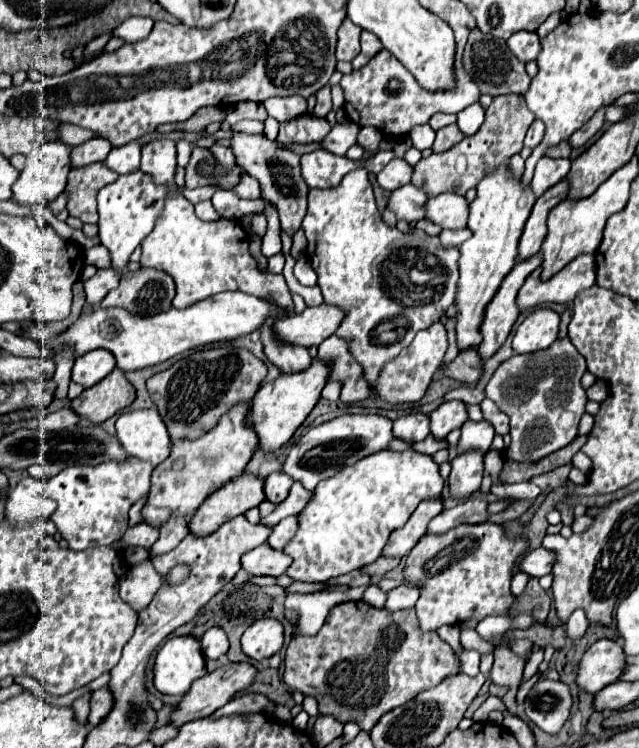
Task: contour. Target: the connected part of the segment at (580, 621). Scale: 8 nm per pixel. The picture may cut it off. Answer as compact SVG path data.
M576 610L566 624L566 638L572 642L578 642L586 634L586 630L588 630L588 620L582 610Z

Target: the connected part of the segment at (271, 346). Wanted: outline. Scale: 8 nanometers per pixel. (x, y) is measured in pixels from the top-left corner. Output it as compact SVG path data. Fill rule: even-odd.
M262 328L262 344L266 358L282 370L282 374L304 372L312 364L312 356L304 346L280 344L272 336L268 336L268 328Z

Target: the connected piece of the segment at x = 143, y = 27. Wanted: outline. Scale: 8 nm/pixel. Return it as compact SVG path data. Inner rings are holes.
M128 18L124 20L112 34L126 40L126 42L138 42L150 36L154 22L150 18Z

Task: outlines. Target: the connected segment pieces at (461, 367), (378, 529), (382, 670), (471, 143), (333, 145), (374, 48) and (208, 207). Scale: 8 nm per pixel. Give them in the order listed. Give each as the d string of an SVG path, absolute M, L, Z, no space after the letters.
M466 348L466 350L460 350L450 364L442 364L438 372L454 380L472 384L472 382L478 382L482 374L482 360L474 348Z
M384 450L362 458L354 466L342 468L328 482L324 480L316 486L314 500L302 510L300 528L284 548L284 552L294 558L286 574L302 582L326 582L328 578L372 564L382 554L382 548L390 532L396 530L398 526L404 526L420 502L442 496L444 484L446 482L440 476L440 464L436 464L430 454L420 454L416 450L404 450L404 452Z
M362 600L334 606L316 636L292 638L284 664L284 682L314 696L320 714L332 714L340 722L356 720L366 732L384 712L434 688L444 676L460 672L454 650L436 632L420 632L414 608L390 614Z
M502 94L492 100L492 104L486 108L486 120L480 126L480 130L472 136L466 136L462 142L454 144L448 152L430 154L428 158L422 158L414 166L412 184L420 188L428 198L438 196L442 192L456 192L466 194L470 188L476 188L476 184L488 176L494 168L498 168L504 160L518 154L522 150L524 134L528 126L532 124L534 114L524 104L522 96L518 94Z
M354 122L334 124L330 134L324 138L322 148L336 154L336 156L344 156L348 152L348 148L356 144L358 132L360 132L360 124L354 124Z
M362 30L362 50L360 50L360 54L356 56L356 60L352 60L354 70L362 68L362 66L364 66L380 48L382 48L380 40L376 40L376 36L372 36L372 32Z
M208 200L208 202L198 202L198 204L196 204L196 216L202 218L202 220L218 220L218 218L220 218L210 200Z

